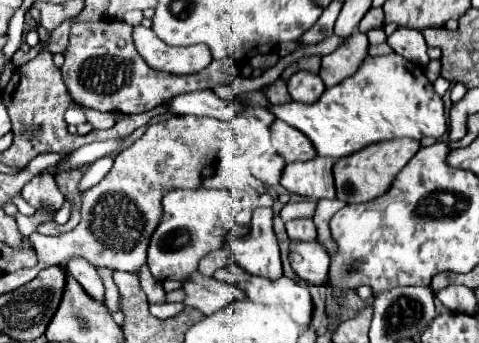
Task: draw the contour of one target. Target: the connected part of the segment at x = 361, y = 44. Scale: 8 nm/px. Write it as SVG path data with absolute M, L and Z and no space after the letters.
M356 30L336 52L322 58L320 78L326 86L336 86L346 76L352 76L356 72L356 68L364 60L364 54L368 54L368 38L366 34Z

